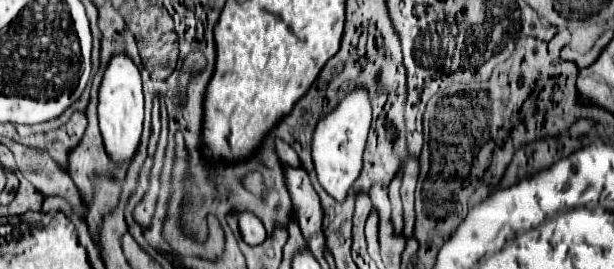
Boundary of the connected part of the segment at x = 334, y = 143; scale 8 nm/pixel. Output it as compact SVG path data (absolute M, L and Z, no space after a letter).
M356 86L348 90L330 114L324 114L312 134L312 162L324 192L342 204L348 198L352 184L362 172L362 156L366 150L366 140L372 124L372 102L370 90L366 86Z

